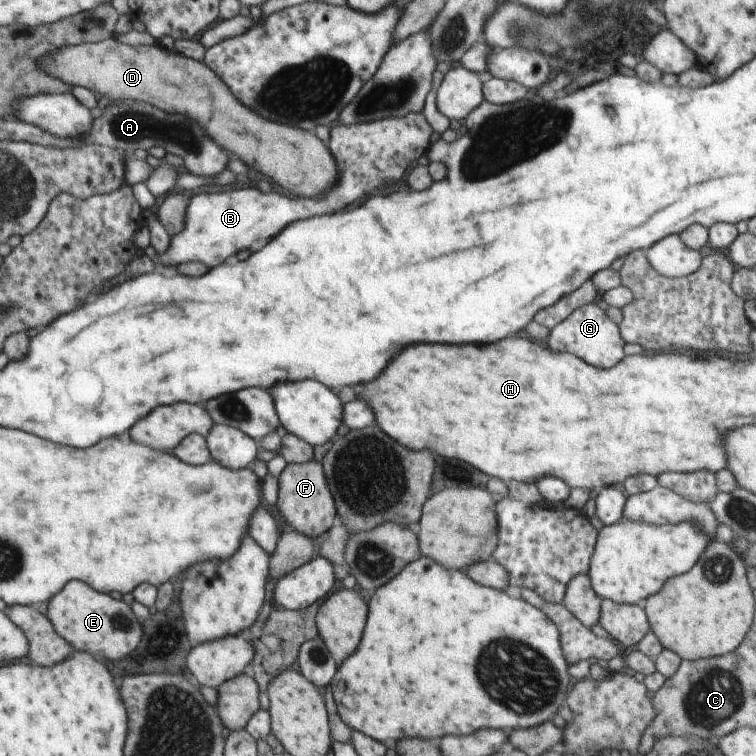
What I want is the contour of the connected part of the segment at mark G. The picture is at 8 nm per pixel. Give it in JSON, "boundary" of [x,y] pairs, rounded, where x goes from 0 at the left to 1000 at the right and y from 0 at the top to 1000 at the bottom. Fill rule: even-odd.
{"boundary":[[[776,402],[758,410],[741,429],[726,437],[722,460],[737,467],[754,467],[788,487],[810,487],[825,472],[825,448],[800,410],[788,402]]]}

